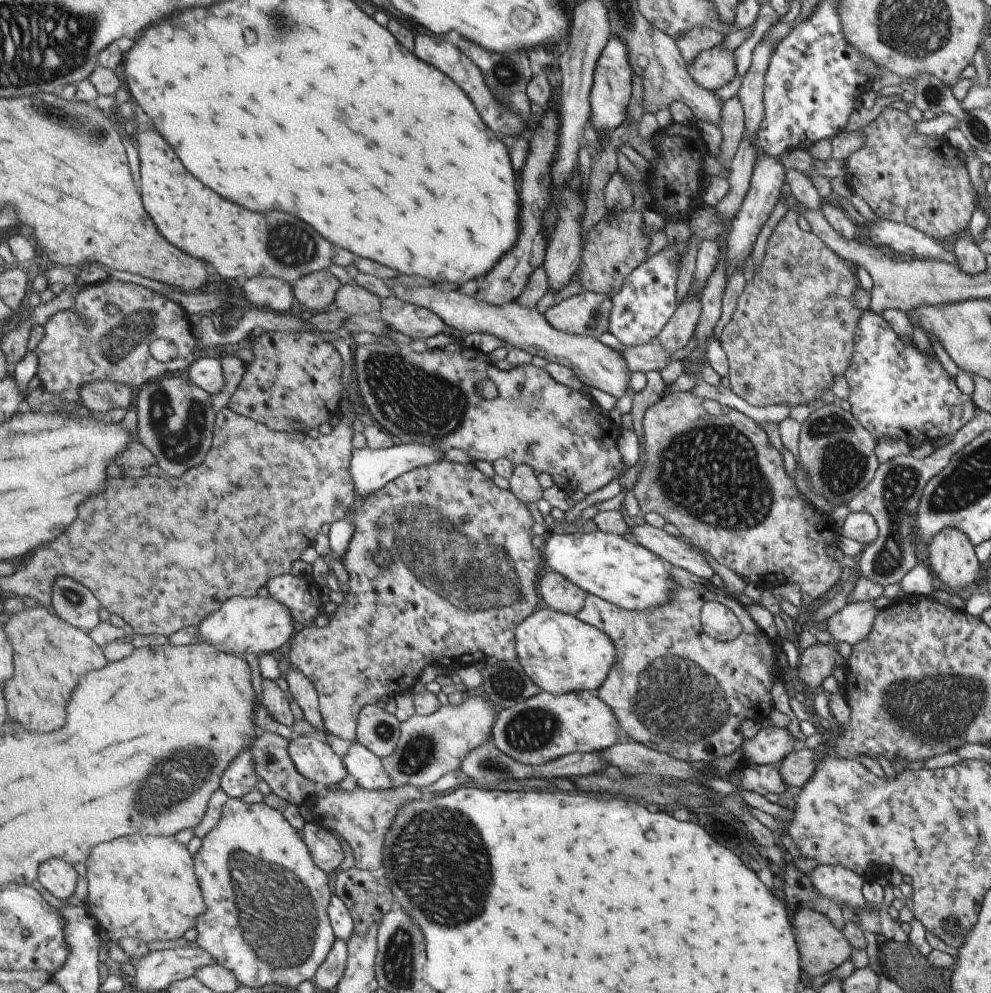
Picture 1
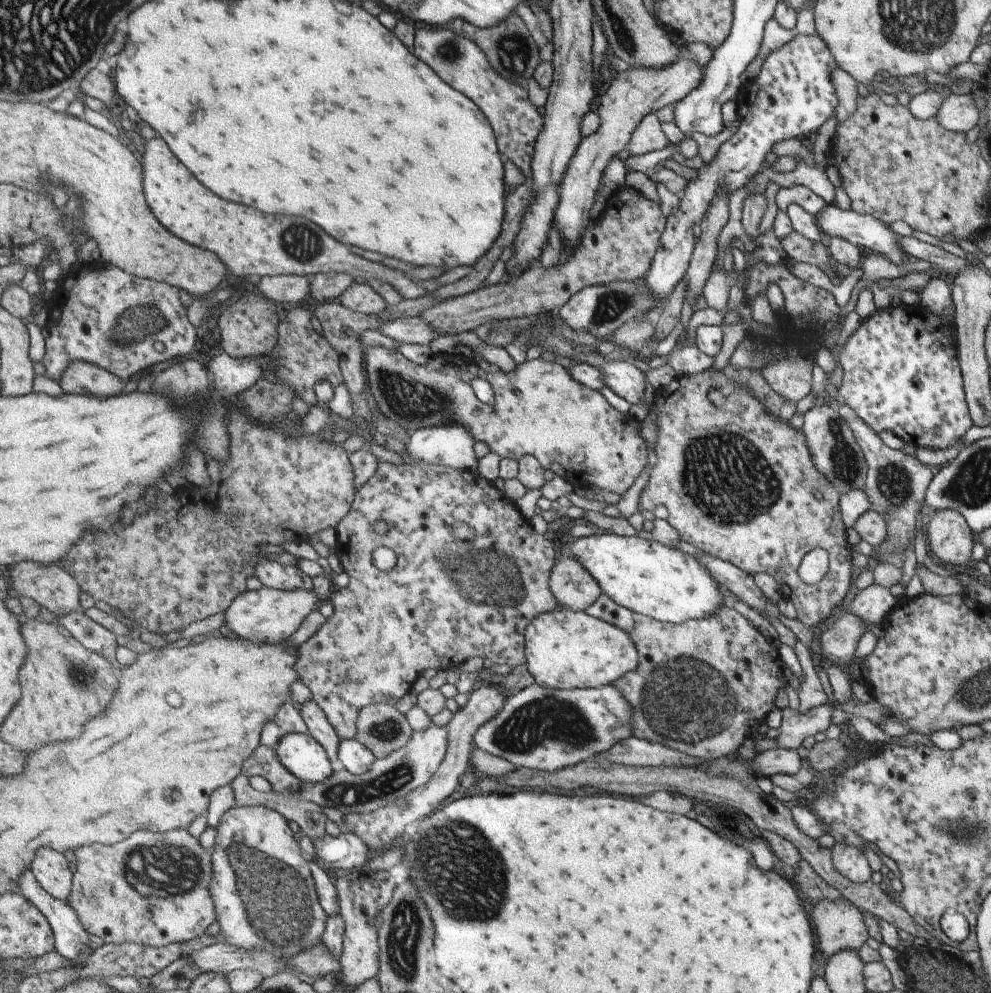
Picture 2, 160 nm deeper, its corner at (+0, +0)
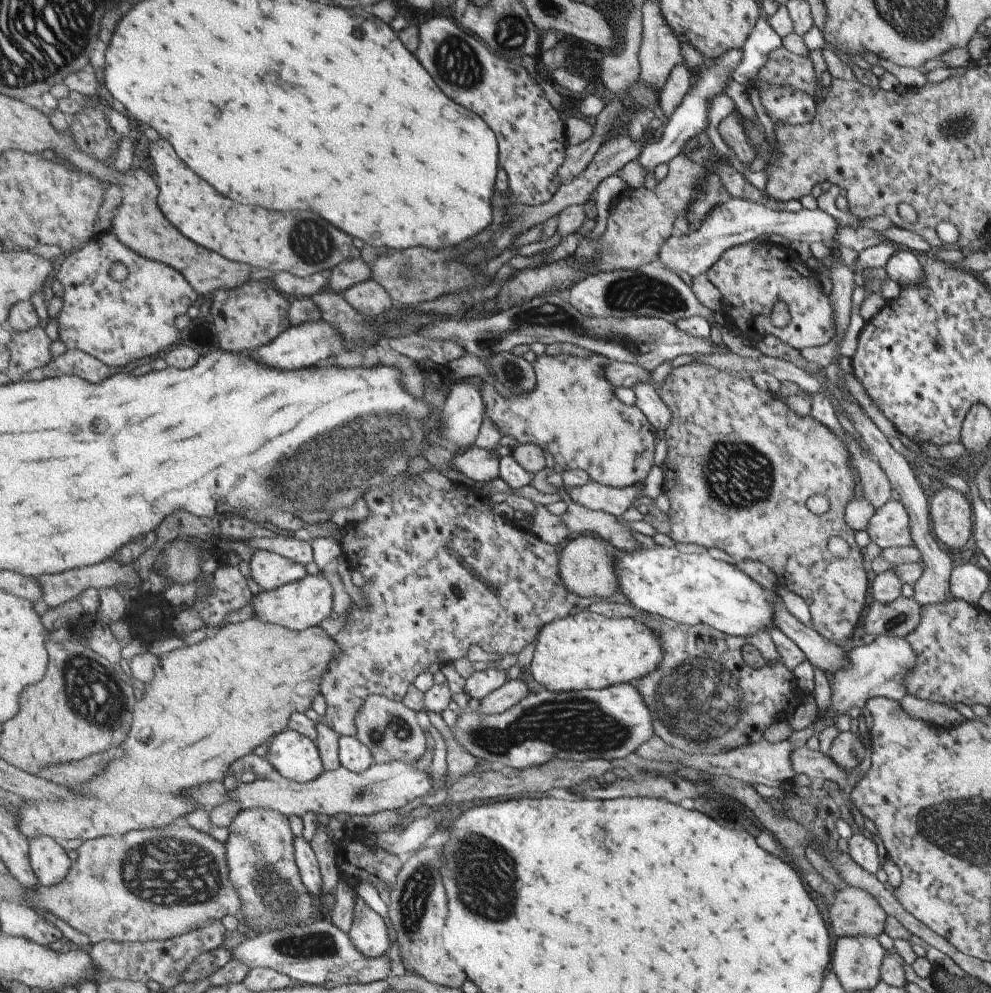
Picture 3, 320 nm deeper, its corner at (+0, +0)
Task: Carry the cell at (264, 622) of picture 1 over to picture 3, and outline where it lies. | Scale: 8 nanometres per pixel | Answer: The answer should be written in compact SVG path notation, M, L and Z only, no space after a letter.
M321 570L316 575L307 575L303 580L298 580L284 587L263 591L253 598L254 614L253 618L259 617L264 621L269 621L294 631L304 631L305 629L317 626L321 622L328 622L333 607L333 586L329 578Z

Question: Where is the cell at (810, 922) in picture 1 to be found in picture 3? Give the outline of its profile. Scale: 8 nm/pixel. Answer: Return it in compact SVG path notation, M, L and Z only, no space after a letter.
M841 885L839 890L835 892L834 902L829 905L828 913L831 930L833 930L836 937L843 935L877 937L881 932L884 932L884 922L888 917L884 914L884 910L880 907L876 898L873 898L873 895L863 889L849 885Z

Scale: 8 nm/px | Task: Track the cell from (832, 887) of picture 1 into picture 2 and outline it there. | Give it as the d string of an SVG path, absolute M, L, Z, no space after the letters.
M834 843L831 850L832 865L845 878L854 883L862 883L870 878L871 868L863 852L857 847L845 843Z

